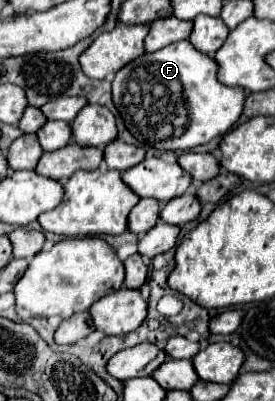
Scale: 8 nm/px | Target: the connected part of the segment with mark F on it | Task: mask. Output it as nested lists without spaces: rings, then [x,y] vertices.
[[[189,40],[175,42],[119,70],[113,80],[113,102],[127,130],[141,144],[159,150],[189,150],[223,136],[243,114],[245,90],[221,84],[217,72],[219,64],[195,50]]]

